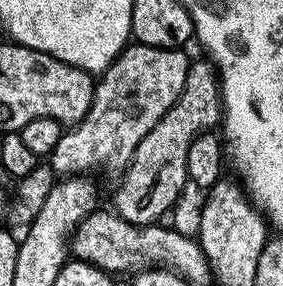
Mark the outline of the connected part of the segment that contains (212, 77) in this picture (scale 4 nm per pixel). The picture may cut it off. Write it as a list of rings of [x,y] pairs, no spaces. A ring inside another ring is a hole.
[[[195,59],[188,70],[180,98],[172,102],[168,114],[144,134],[136,146],[130,164],[121,173],[118,189],[114,192],[113,211],[133,224],[153,224],[164,210],[178,204],[178,195],[188,188],[188,146],[201,132],[219,127],[222,118],[222,89],[218,72],[209,59]]]

